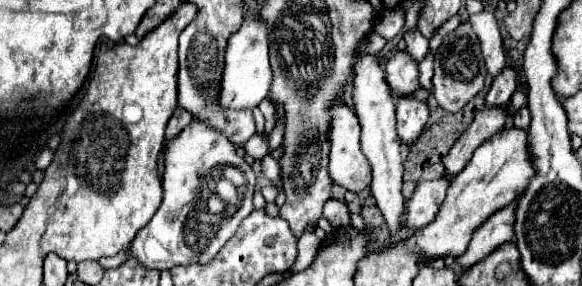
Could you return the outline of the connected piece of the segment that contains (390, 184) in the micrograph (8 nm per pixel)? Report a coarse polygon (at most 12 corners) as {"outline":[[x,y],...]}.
{"outline":[[356,55],[362,151],[390,233],[402,231],[394,97],[376,55]]}

